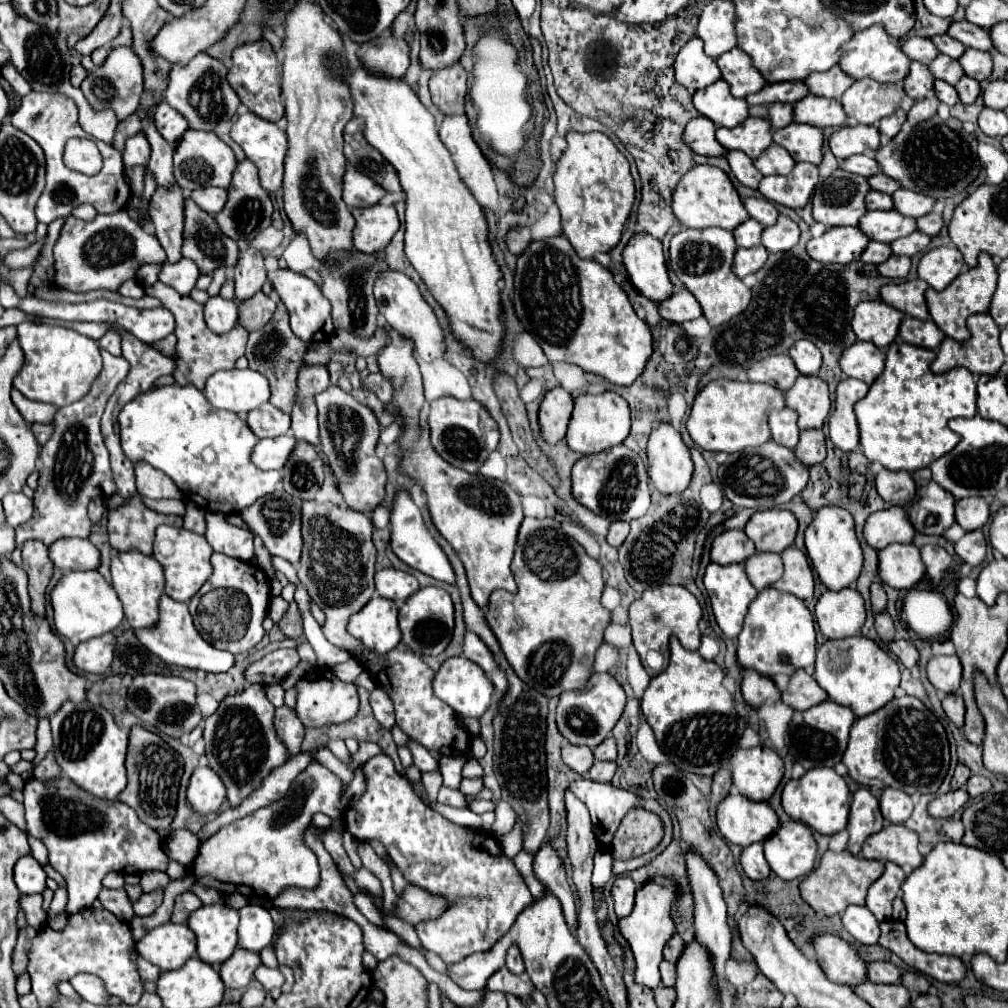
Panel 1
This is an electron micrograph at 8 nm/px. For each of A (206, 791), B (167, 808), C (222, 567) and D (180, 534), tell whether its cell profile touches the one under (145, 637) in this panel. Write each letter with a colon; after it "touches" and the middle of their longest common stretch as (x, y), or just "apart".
A: apart
B: apart
C: touches (204, 638)
D: touches (174, 598)

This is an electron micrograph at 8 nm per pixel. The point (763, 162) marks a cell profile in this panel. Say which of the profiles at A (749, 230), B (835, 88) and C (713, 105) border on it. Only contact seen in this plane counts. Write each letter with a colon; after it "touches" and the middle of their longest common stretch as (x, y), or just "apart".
A: apart
B: apart
C: apart

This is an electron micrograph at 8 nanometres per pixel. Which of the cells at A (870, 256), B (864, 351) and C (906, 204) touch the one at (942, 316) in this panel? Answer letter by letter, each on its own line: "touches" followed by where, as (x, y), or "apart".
A: apart
B: apart
C: apart

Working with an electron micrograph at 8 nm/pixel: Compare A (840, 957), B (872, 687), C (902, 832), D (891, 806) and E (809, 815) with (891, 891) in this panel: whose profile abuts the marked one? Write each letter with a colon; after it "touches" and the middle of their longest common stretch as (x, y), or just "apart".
A: apart
B: apart
C: touches (893, 862)
D: apart
E: apart

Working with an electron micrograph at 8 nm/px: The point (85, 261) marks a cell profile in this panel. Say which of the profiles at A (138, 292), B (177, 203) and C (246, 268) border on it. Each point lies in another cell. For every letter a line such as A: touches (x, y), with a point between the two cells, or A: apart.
A: touches (125, 281)
B: touches (160, 245)
C: apart

